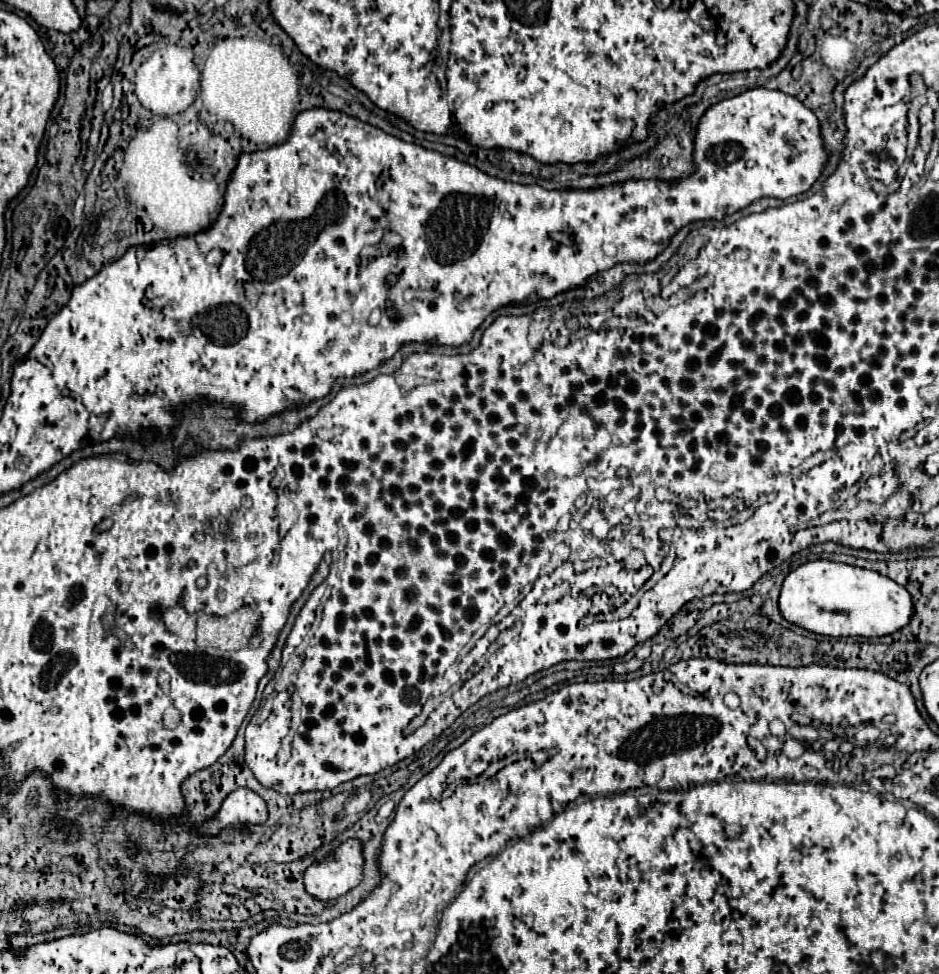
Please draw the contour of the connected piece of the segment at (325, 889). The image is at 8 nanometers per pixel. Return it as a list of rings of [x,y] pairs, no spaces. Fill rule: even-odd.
[[[358,841],[342,843],[326,863],[314,863],[306,869],[306,891],[322,901],[336,899],[356,887],[362,879],[362,851]]]

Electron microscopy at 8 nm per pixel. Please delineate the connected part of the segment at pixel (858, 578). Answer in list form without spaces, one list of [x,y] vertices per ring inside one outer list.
[[[826,559],[808,561],[792,569],[780,591],[780,613],[786,621],[828,637],[882,637],[908,625],[912,615],[910,593],[896,581],[854,565]]]

